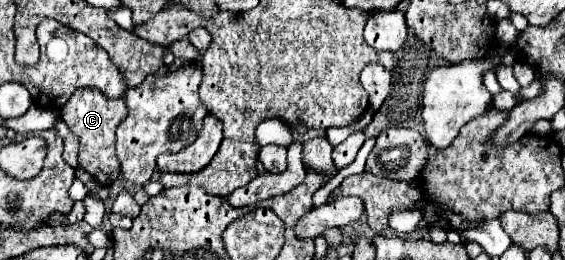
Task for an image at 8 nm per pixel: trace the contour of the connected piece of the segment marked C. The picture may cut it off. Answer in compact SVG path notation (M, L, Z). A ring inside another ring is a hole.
M82 88L74 92L74 96L62 106L62 120L68 124L70 132L78 136L80 140L80 168L84 168L92 178L102 184L110 186L118 174L120 174L120 162L114 154L116 144L116 128L126 118L128 108L122 98L108 98L102 96L102 92L94 92L92 88Z

